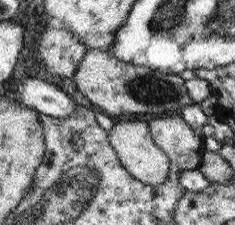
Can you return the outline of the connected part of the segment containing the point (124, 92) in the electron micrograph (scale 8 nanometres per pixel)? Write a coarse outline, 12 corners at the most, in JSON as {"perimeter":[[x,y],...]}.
{"perimeter":[[86,52],[73,80],[122,114],[181,116],[184,78]]}

